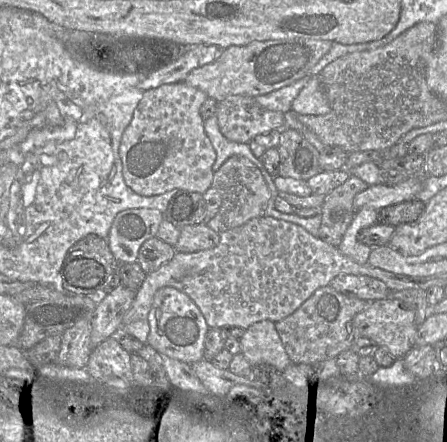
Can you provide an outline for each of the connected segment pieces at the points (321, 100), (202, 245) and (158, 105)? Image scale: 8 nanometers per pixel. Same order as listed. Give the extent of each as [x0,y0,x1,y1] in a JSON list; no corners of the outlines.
[[291,75,331,115],[174,224,220,253],[119,81,216,196]]

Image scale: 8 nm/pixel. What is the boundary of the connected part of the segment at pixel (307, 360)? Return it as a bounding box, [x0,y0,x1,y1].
[275,285,369,366]

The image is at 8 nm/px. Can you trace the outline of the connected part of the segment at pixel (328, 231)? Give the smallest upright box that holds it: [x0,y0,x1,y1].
[320,175,367,247]

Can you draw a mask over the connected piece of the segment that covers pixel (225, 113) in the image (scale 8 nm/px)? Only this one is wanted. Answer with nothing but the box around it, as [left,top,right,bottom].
[215,96,285,143]

